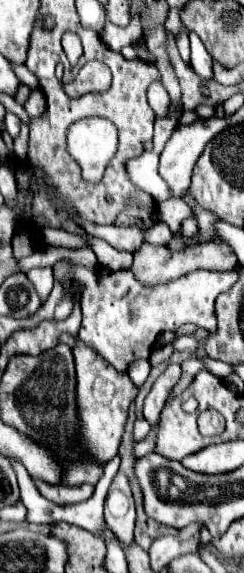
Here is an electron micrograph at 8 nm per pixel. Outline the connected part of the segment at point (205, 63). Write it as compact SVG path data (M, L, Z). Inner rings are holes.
M189 33L191 39L191 67L205 79L211 81L211 55L207 53L205 45L199 41L197 33Z

